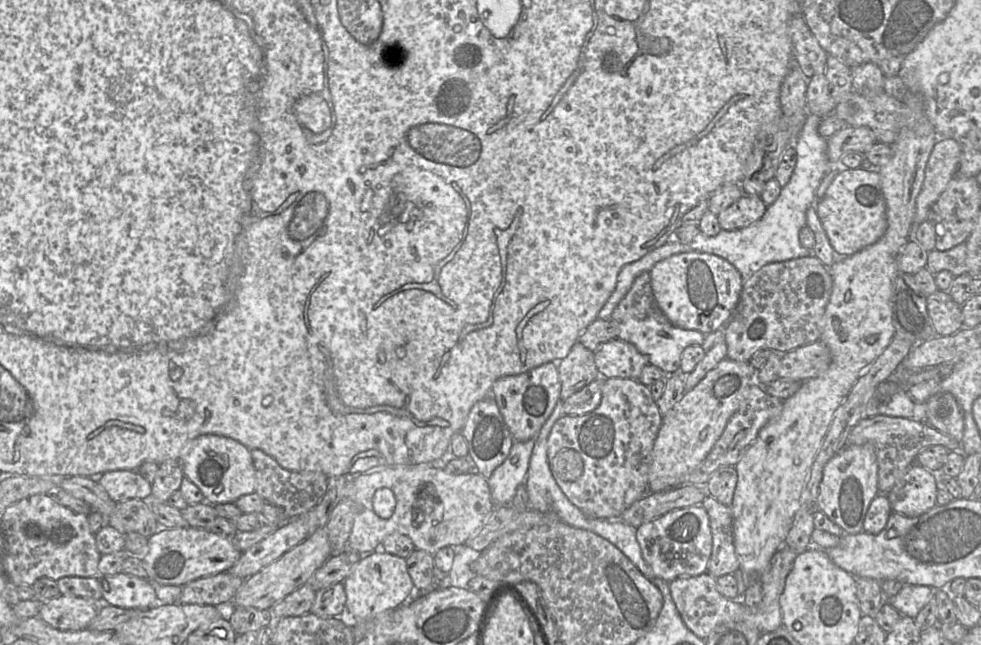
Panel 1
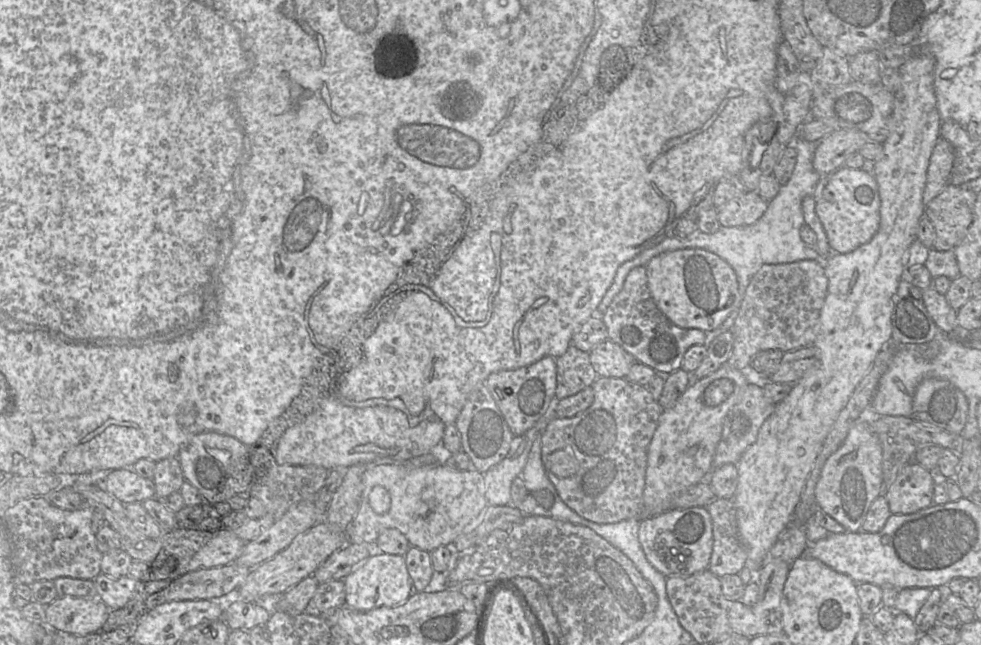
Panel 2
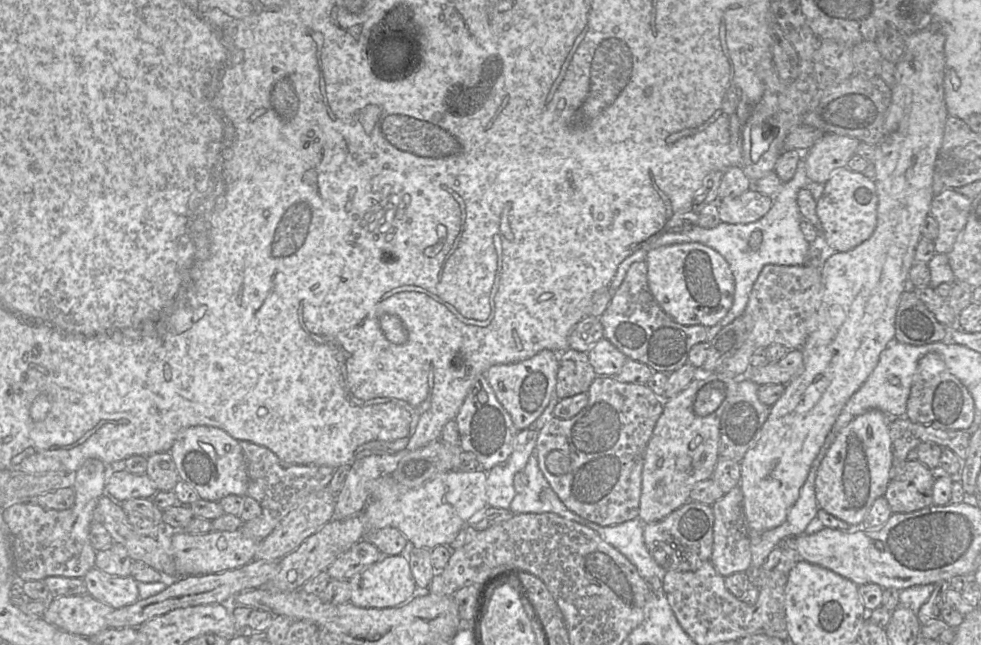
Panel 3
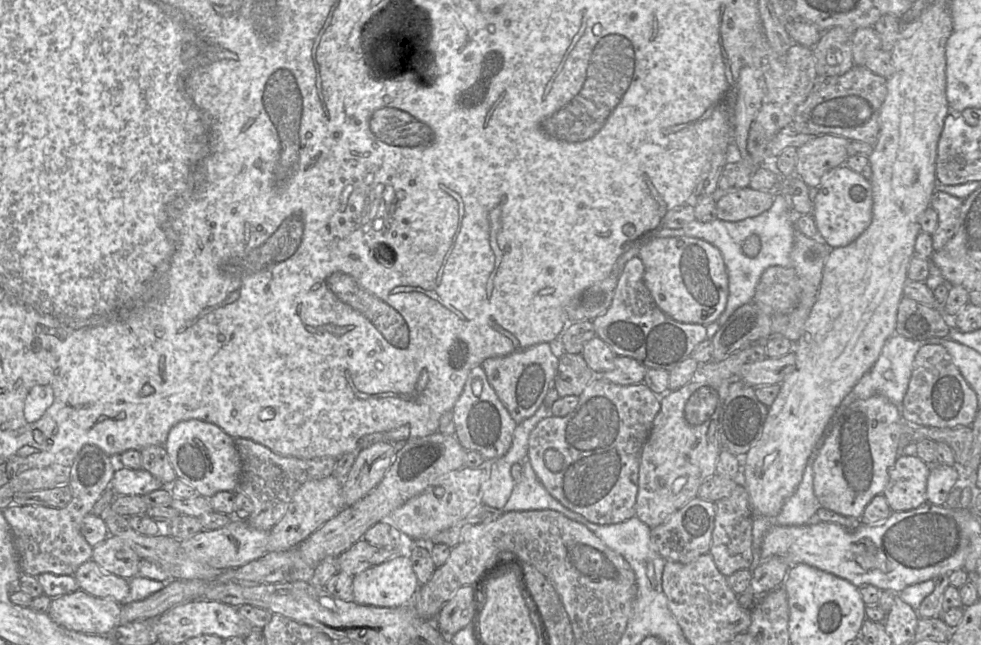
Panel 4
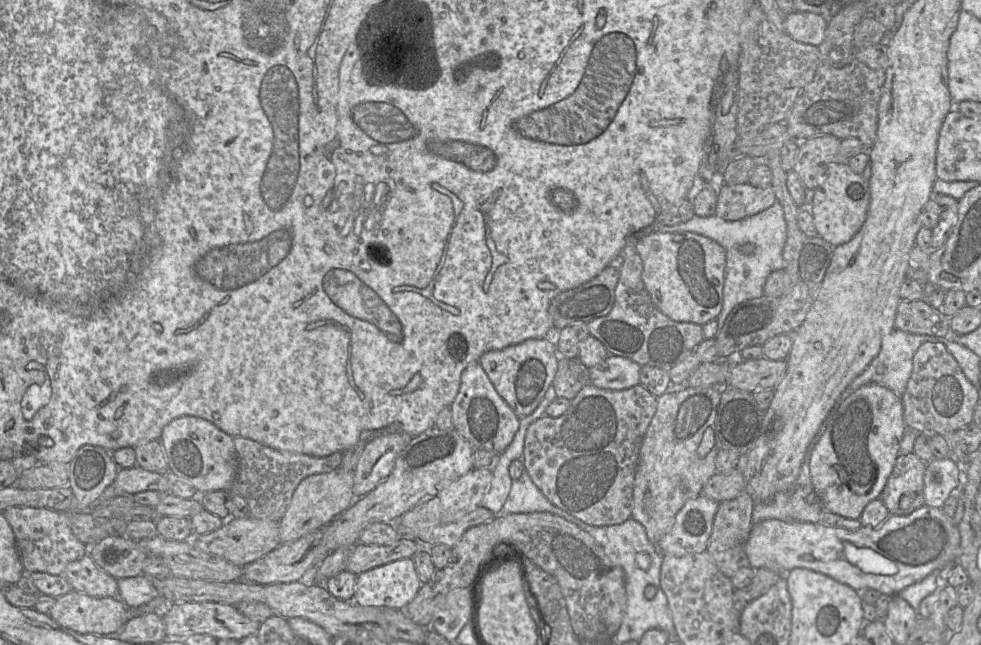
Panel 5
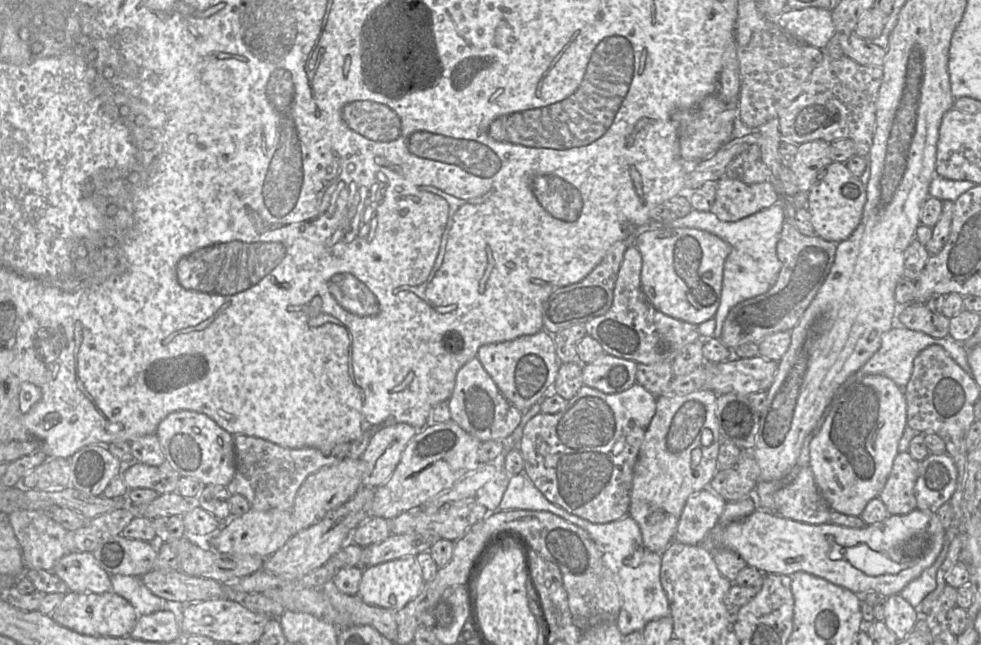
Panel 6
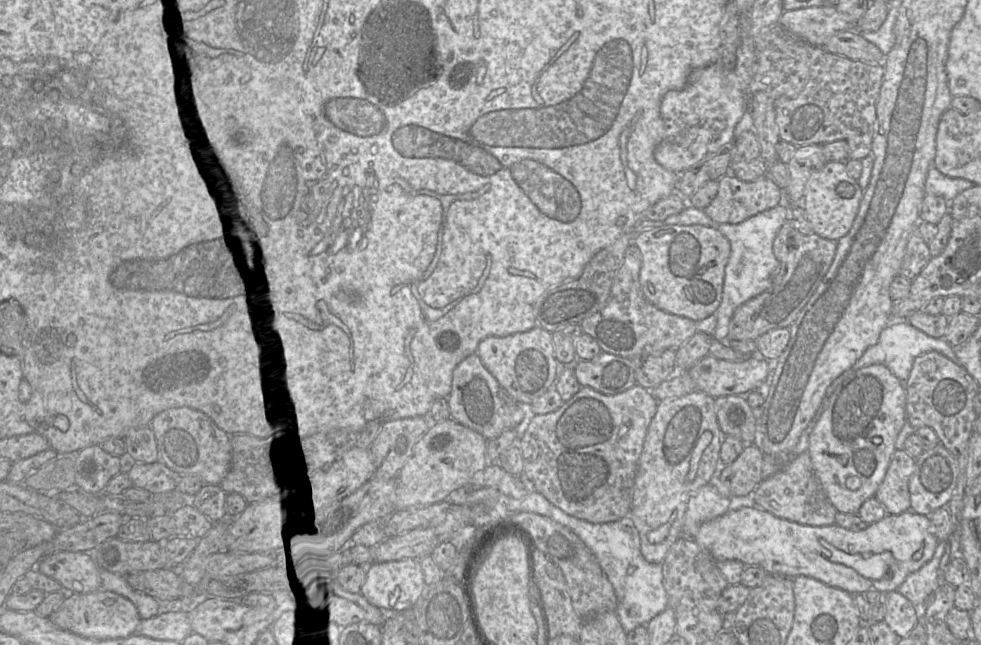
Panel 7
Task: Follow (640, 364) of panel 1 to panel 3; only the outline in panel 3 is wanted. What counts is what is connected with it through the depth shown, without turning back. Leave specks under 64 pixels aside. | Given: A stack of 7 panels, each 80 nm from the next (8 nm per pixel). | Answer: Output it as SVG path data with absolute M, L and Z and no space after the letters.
M605 338L596 342L587 354L597 376L616 377L627 360L627 357Z

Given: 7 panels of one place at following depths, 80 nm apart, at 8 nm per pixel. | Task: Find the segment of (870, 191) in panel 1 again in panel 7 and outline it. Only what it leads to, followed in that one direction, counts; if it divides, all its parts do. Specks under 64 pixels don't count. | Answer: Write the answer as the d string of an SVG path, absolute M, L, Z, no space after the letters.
M830 161L813 173L805 186L802 205L813 233L837 242L845 236L857 215L864 190L848 174L845 162Z

